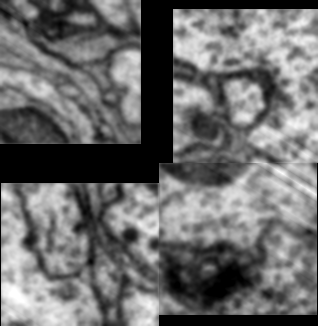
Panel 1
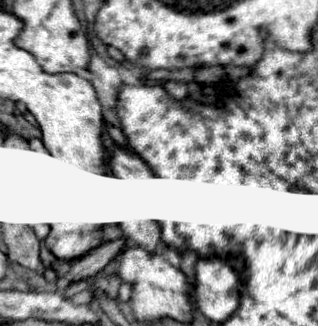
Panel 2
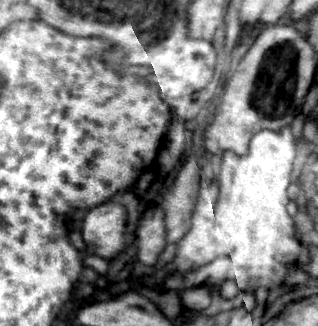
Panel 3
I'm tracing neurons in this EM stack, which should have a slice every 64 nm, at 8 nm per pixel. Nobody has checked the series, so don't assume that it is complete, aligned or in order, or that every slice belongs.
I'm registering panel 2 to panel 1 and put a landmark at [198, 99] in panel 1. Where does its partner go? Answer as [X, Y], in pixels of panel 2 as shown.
[177, 282]

